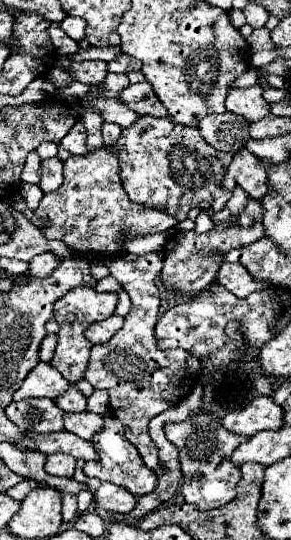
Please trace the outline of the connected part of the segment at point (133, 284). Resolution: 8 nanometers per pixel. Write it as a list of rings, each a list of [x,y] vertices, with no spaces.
[[[147,253],[135,261],[113,259],[107,267],[115,279],[125,287],[131,297],[131,311],[125,317],[125,325],[107,343],[93,345],[85,379],[93,389],[107,389],[111,397],[111,413],[123,421],[125,437],[137,447],[145,465],[155,471],[159,467],[157,447],[149,437],[149,421],[163,413],[165,409],[179,403],[193,387],[199,375],[199,359],[183,349],[159,351],[155,343],[155,323],[159,311],[159,291],[155,287],[155,277],[161,273],[163,257],[159,253]]]

